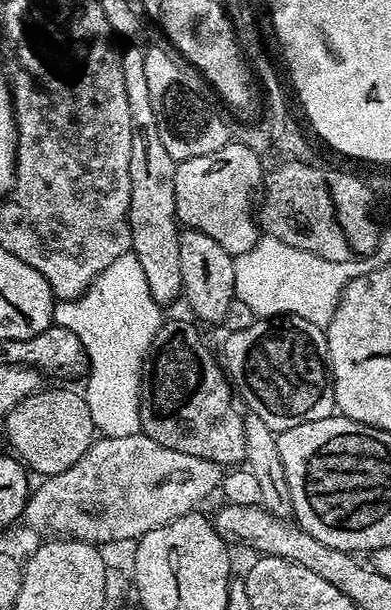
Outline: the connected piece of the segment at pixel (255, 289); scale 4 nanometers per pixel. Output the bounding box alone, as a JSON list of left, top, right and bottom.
[234,236,359,327]

